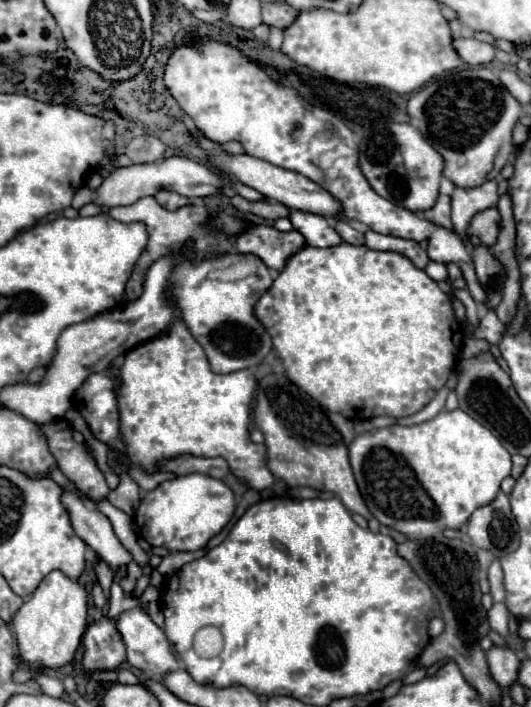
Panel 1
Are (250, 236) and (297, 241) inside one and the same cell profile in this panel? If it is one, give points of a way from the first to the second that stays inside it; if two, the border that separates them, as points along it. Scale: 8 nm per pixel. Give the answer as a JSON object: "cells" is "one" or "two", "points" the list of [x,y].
{"cells":"one","points":[[254,232],[288,237]]}

